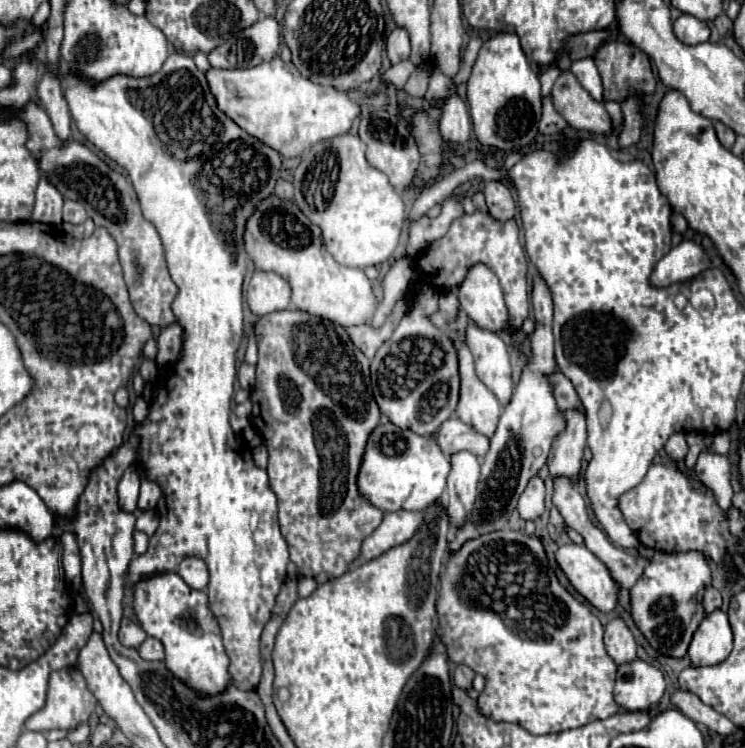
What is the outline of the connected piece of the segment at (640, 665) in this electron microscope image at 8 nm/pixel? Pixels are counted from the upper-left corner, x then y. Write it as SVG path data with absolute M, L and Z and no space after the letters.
M643 659L623 663L617 669L615 701L625 711L647 711L663 697L665 677L663 673Z

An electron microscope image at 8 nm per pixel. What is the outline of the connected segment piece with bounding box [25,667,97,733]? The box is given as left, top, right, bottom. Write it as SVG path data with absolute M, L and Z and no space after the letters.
M67 667L61 671L53 671L49 677L49 689L47 689L47 701L45 707L39 709L37 713L33 713L27 721L25 721L25 729L27 731L49 731L49 729L65 729L71 731L75 729L79 723L87 723L89 715L95 711L97 699L93 697L93 693L89 693L87 683L81 675L81 671L77 667Z

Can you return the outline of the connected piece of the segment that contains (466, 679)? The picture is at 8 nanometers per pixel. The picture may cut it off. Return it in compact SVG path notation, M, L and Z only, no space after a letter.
M457 665L455 675L453 675L453 683L461 689L471 689L471 683L475 679L475 671L467 665Z

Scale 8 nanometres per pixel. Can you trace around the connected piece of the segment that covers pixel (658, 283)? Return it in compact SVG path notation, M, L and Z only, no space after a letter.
M685 239L655 265L651 281L655 287L667 287L671 283L687 281L689 277L695 277L697 273L709 267L711 267L711 261L705 249L695 241Z

